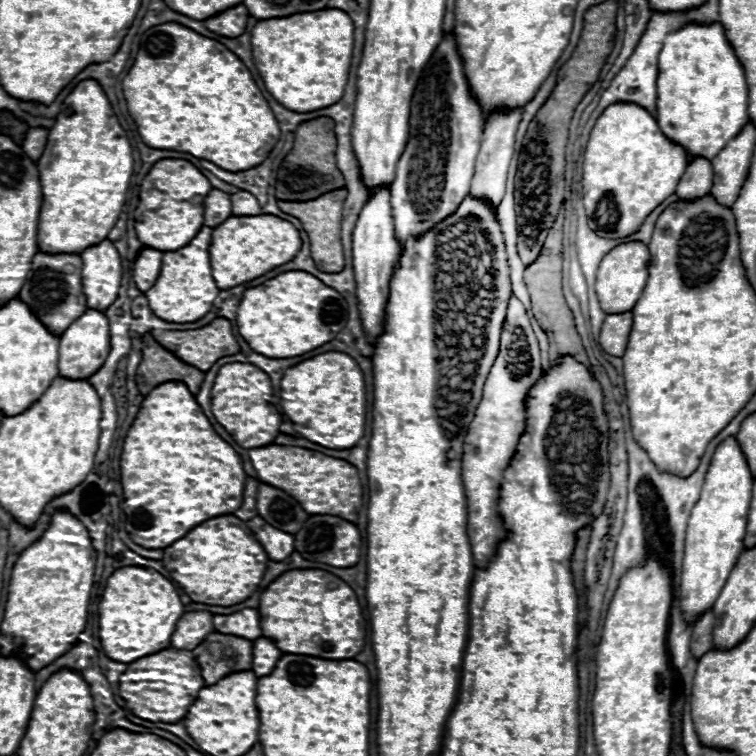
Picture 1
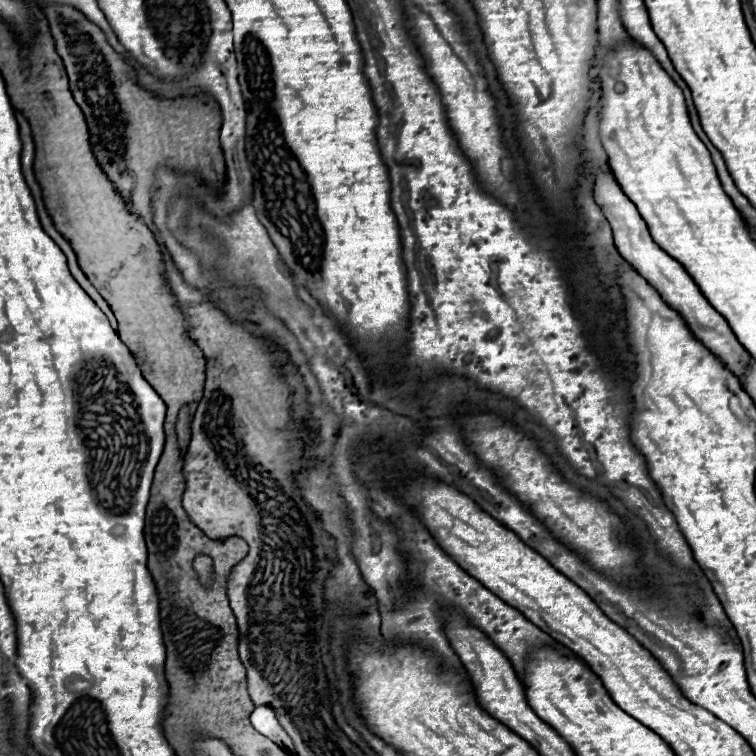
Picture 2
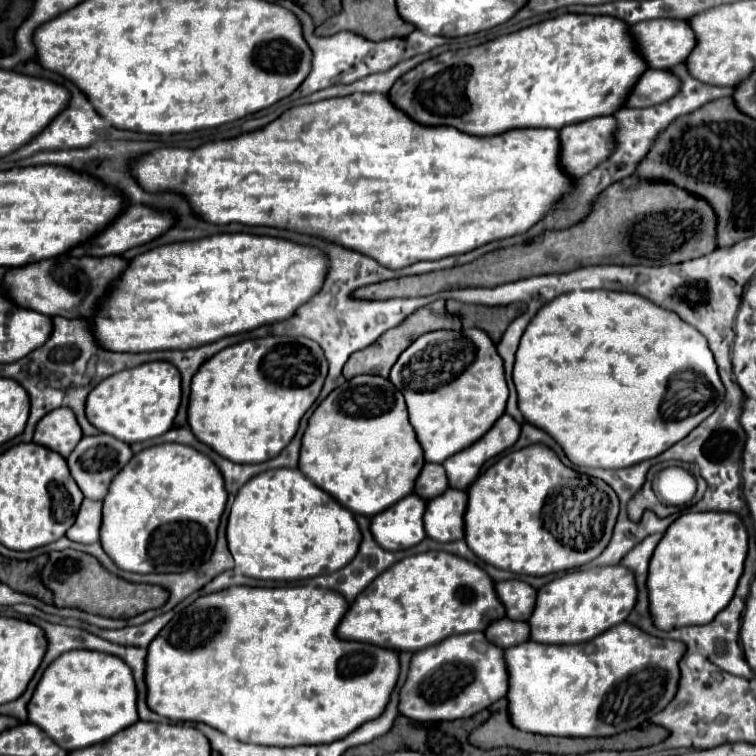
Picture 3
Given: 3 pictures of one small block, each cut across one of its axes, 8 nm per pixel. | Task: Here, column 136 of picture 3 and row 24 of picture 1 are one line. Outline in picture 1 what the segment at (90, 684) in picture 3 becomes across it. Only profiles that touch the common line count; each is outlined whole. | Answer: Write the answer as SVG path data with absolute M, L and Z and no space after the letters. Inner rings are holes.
M720 22L710 26L690 24L664 40L662 54L658 58L658 102L656 102L656 122L660 124L662 134L680 144L692 158L712 160L730 138L748 124L748 86L742 64L738 62L730 42L724 36Z

